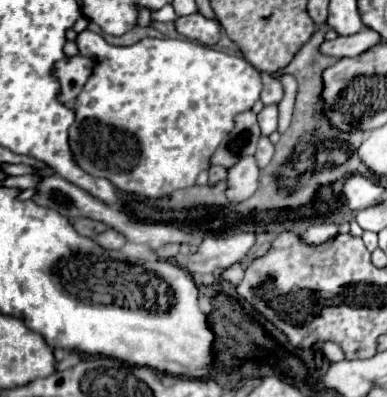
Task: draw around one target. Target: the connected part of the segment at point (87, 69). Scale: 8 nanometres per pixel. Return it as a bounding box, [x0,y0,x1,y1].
[54,54,94,102]

